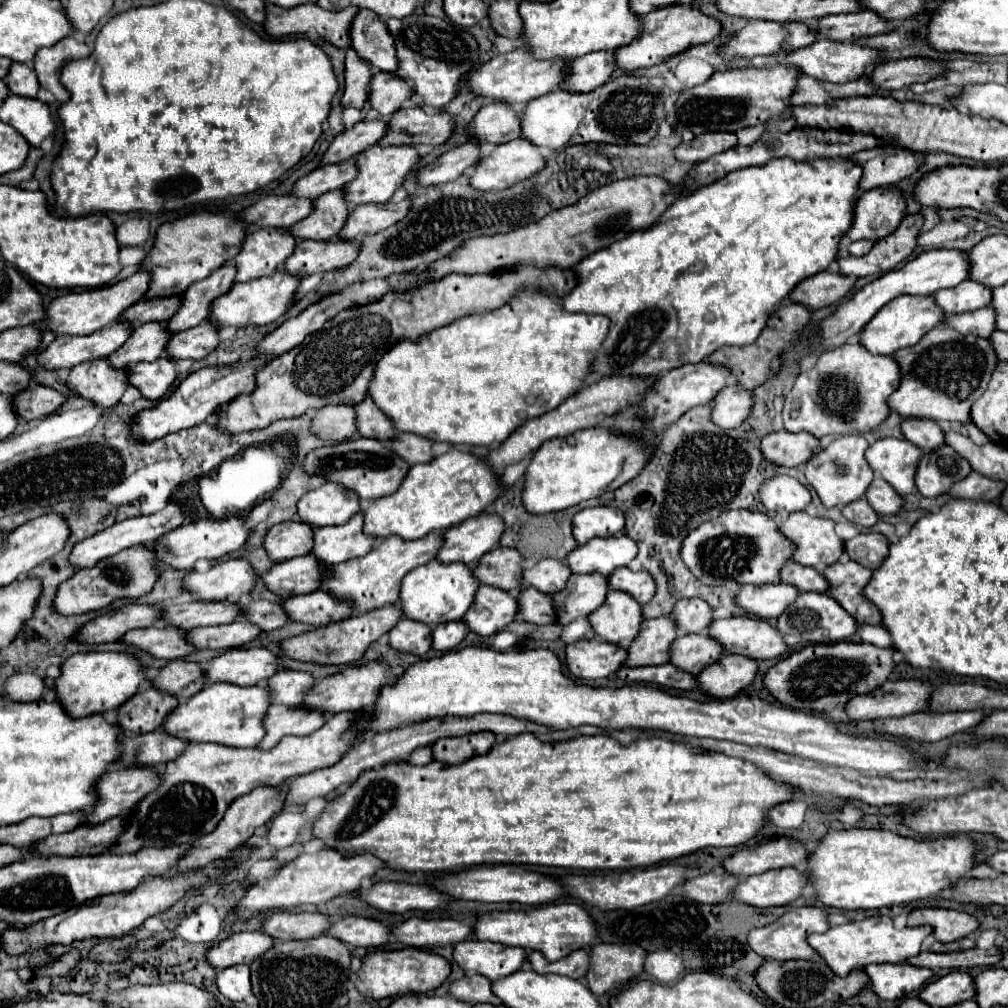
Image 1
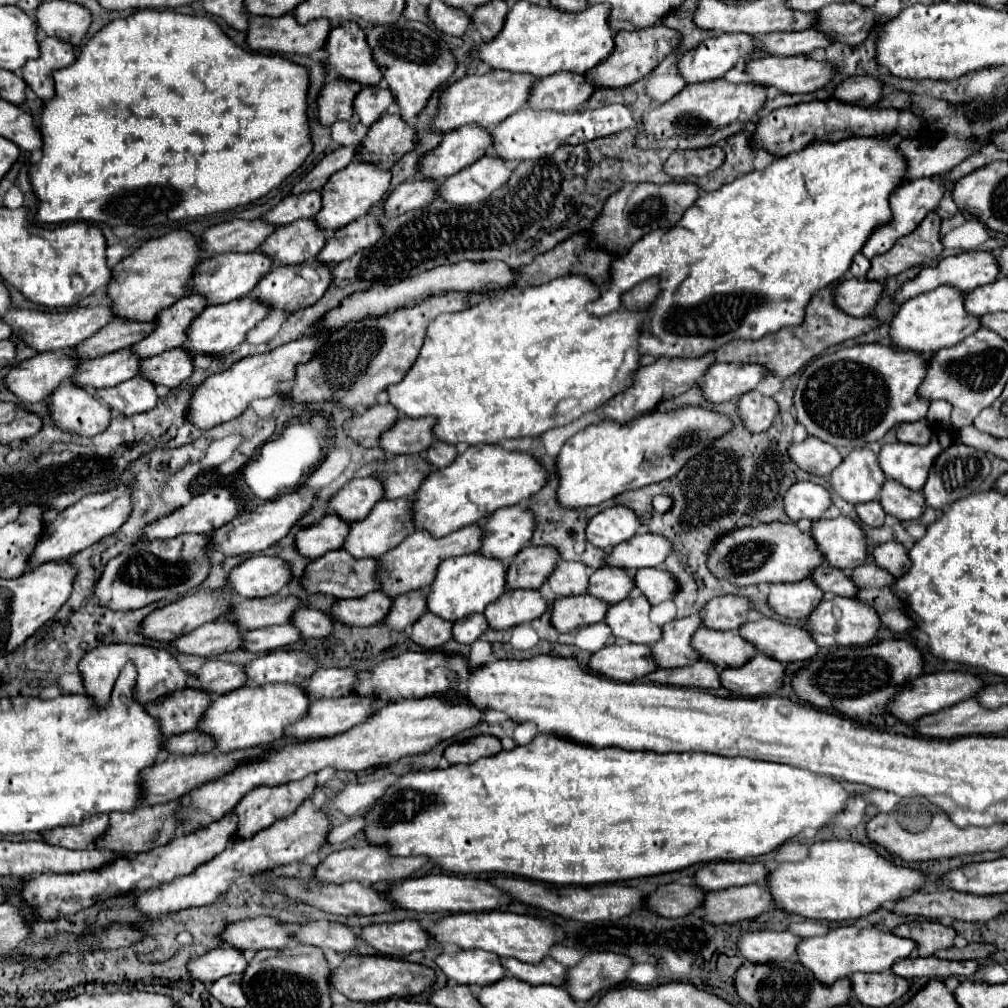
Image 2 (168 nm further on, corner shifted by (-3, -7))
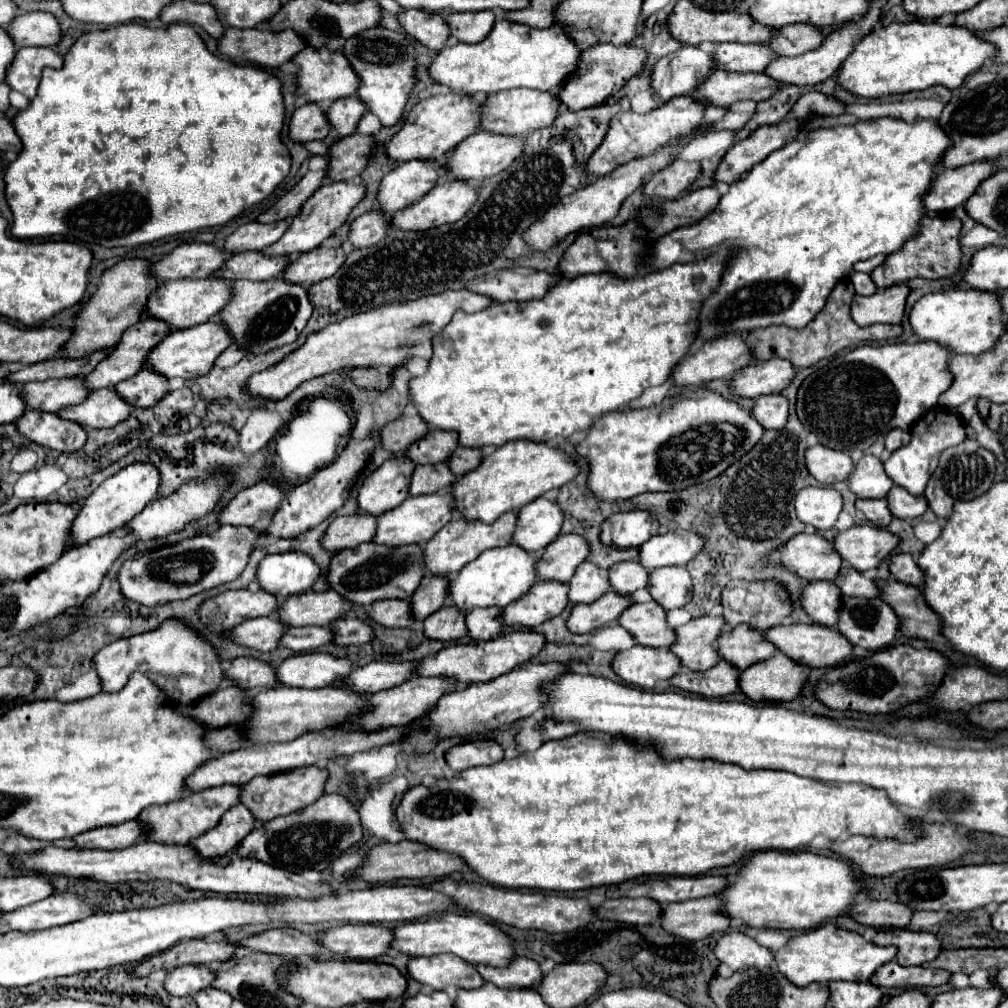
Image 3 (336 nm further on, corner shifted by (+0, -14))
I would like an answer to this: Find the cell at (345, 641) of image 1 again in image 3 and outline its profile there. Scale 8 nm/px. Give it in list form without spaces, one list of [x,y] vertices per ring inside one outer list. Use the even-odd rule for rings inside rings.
[[[424,576],[420,586],[410,598],[410,612],[420,622],[440,610],[444,606],[444,584],[448,584],[448,578],[436,580],[436,576]]]

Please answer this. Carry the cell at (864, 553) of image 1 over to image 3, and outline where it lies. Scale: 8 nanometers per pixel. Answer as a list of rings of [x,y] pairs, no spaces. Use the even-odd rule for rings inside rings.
[[[894,554],[894,556],[890,558],[890,574],[892,574],[896,580],[900,580],[900,582],[912,584],[912,586],[918,586],[918,588],[920,588],[920,584],[924,582],[924,580],[922,580],[924,576],[922,576],[920,568],[918,568],[918,564],[912,560],[910,554]]]

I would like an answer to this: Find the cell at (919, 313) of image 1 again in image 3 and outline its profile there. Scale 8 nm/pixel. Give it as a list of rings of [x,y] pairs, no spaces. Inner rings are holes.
[[[944,290],[922,296],[910,310],[910,326],[912,332],[920,340],[932,340],[940,346],[948,348],[952,354],[980,354],[990,350],[1000,334],[1004,332],[1006,316],[1000,312],[996,294],[986,294],[980,290]]]

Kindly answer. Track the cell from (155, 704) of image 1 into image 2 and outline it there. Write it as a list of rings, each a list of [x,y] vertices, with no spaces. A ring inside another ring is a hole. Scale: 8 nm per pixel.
[[[187,687],[155,699],[153,703],[145,705],[145,709],[153,717],[159,717],[163,735],[171,737],[185,731],[195,731],[209,705],[211,705],[209,693]]]

